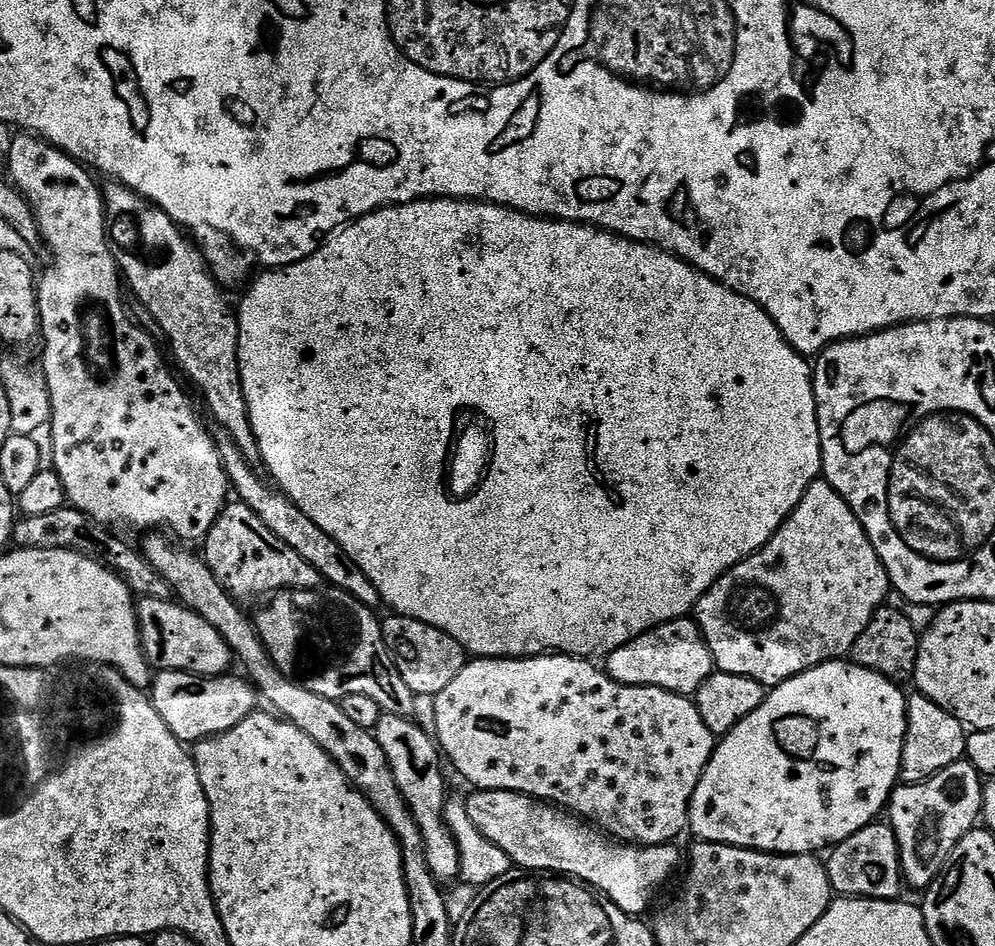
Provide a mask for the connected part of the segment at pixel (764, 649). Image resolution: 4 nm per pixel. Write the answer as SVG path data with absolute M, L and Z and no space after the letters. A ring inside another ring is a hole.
M821 478L809 486L806 494L802 494L802 502L798 502L798 506L785 518L783 526L770 538L770 542L766 542L764 548L755 552L753 556L747 556L741 564L734 566L726 574L722 574L722 578L718 578L718 582L714 582L714 586L710 586L710 590L706 590L704 597L696 603L694 619L710 646L712 663L719 671L742 674L754 678L759 684L775 686L814 666L824 664L827 660L847 657L851 653L854 642L862 634L862 630L866 630L872 616L885 603L889 591L888 572L882 566L866 530L858 522L854 510L850 510L850 506L842 498L842 494L838 494L838 490L834 490L830 481Z

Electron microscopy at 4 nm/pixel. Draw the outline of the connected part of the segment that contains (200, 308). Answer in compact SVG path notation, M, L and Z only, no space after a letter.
M112 182L109 185L102 192L104 227L127 291L129 288L136 295L137 302L164 331L172 347L171 359L180 363L189 382L204 395L209 414L224 427L223 435L234 441L253 466L259 465L260 447L250 426L240 381L240 321L237 313L228 309L220 293L223 292L221 285L208 271L199 247L183 236L181 225L125 184Z

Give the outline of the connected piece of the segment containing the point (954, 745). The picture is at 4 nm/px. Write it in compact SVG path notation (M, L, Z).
M912 694L907 697L907 702L906 738L902 746L900 780L904 784L921 784L923 780L931 780L942 770L946 770L951 764L965 759L968 732L961 720L942 710L938 702L930 702L930 698Z

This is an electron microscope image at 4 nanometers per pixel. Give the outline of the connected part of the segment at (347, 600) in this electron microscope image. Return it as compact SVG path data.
M331 586L323 590L286 588L265 604L268 605L254 616L256 633L274 666L288 680L337 702L350 694L366 694L366 698L378 702L381 713L405 718L417 715L418 698L402 682L402 674L398 674L386 650L381 621L378 616L376 620L373 609Z

